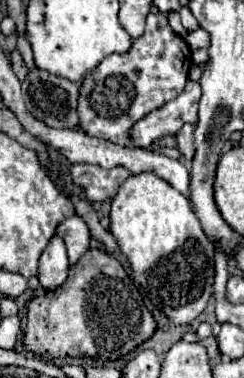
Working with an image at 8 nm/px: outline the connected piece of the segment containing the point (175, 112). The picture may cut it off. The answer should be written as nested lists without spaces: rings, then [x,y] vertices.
[[[188,80],[186,88],[176,100],[168,102],[160,110],[154,110],[152,114],[134,124],[134,128],[130,130],[132,142],[136,146],[148,148],[156,138],[164,134],[176,134],[180,126],[196,124],[198,102],[200,102],[200,84]]]

